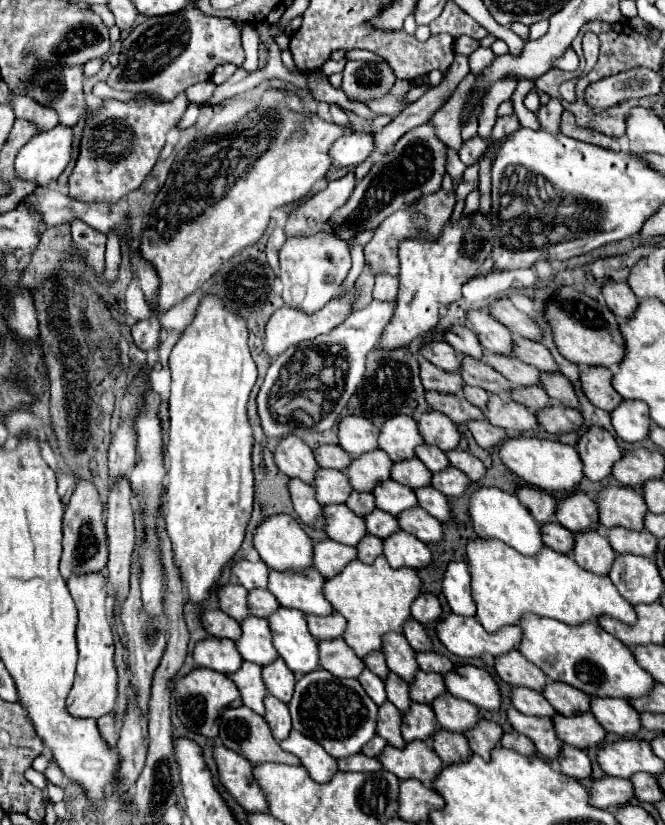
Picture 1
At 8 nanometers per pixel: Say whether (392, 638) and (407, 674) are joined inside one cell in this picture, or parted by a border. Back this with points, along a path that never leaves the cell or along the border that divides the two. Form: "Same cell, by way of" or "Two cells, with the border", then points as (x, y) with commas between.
Same cell, by way of (408, 658)

